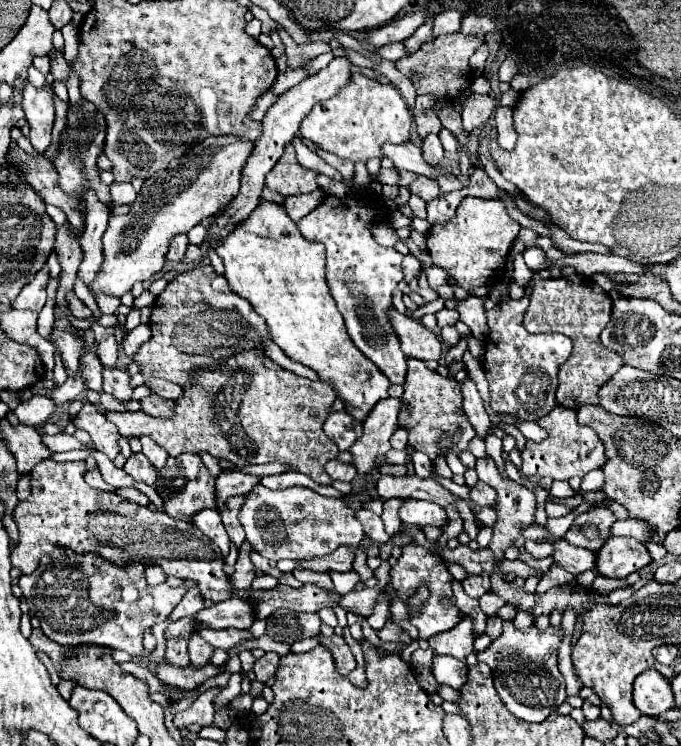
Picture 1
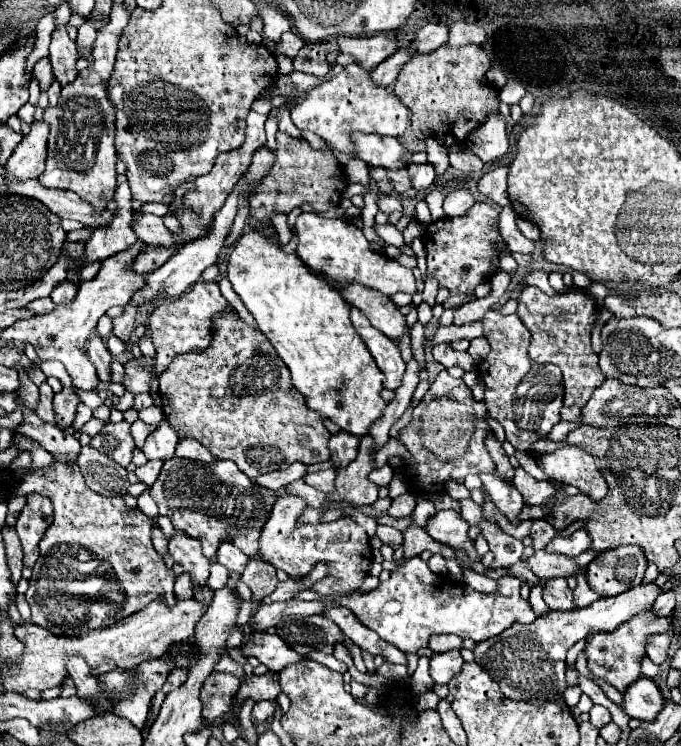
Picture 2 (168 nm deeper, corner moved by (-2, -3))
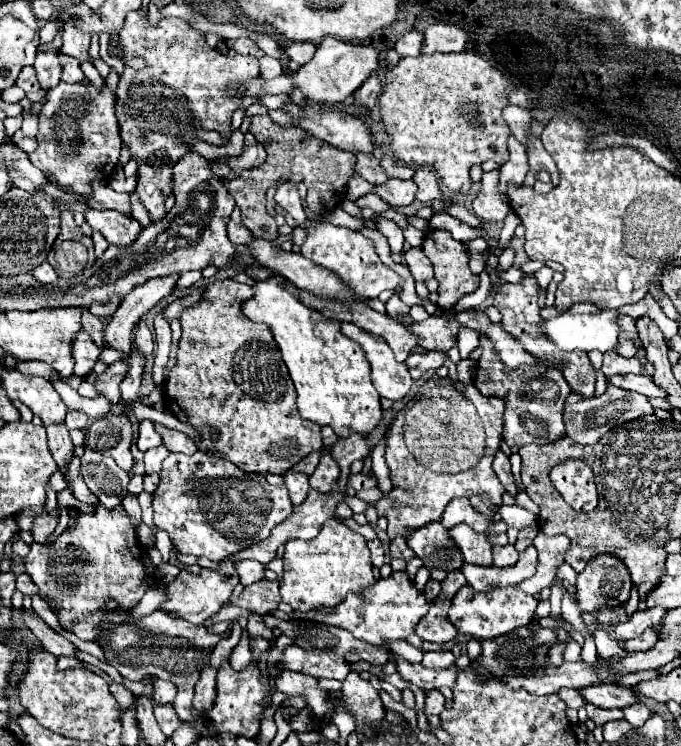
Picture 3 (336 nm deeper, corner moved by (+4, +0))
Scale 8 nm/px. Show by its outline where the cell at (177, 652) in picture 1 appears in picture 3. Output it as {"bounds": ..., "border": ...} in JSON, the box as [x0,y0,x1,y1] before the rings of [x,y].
{"bounds":[153,680,177,704],"border":[[[155,680],[153,682],[155,704],[173,704],[175,694],[177,694],[177,688],[173,682],[167,682],[167,680]]]}

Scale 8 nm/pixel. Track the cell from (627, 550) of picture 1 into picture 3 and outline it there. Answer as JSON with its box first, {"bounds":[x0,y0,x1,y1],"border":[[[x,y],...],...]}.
{"bounds":[575,554,631,616],"border":[[[609,554],[593,558],[575,582],[575,600],[579,610],[593,616],[601,610],[627,604],[629,596],[631,578],[627,568]]]}

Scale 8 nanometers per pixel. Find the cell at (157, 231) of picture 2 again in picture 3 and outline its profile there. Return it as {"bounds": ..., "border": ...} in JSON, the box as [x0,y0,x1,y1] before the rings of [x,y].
{"bounds":[47,178,131,212],"border":[[[47,178],[49,184],[57,186],[59,190],[63,192],[69,192],[75,200],[83,200],[89,208],[95,208],[95,210],[119,210],[119,212],[131,212],[131,202],[129,202],[129,194],[119,194],[115,192],[109,184],[105,182],[91,182],[91,188],[93,192],[87,194],[87,196],[81,196],[81,194],[75,194],[71,190],[71,186],[61,186],[55,182],[55,178]]]}

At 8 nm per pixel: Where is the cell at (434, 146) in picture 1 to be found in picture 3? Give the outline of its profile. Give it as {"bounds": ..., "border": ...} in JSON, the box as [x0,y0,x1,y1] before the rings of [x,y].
{"bounds":[373,178,417,208],"border":[[[391,178],[385,184],[379,184],[373,188],[373,194],[387,200],[393,208],[409,206],[415,200],[415,192],[417,192],[417,186],[413,180],[397,180],[397,178]]]}

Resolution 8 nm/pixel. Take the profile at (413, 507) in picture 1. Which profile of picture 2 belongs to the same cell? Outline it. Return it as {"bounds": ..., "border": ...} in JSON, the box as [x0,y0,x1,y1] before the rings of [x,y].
{"bounds":[425,509,481,559],"border":[[[453,509],[447,511],[437,511],[433,517],[429,517],[425,531],[439,543],[447,543],[455,549],[465,551],[471,559],[481,559],[475,549],[473,549],[473,541],[467,535],[469,525],[465,525],[465,521],[461,521],[461,515]]]}

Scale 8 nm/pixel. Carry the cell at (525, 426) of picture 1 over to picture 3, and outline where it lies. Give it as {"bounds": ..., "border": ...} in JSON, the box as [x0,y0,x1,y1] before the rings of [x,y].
{"bounds":[563,386,653,446],"border":[[[607,386],[607,392],[599,398],[583,398],[577,404],[567,404],[563,416],[565,416],[567,436],[581,446],[591,446],[591,444],[597,444],[611,428],[621,426],[631,420],[637,420],[647,414],[653,414],[653,406],[649,404],[649,400],[645,396],[635,394],[635,392],[627,392],[623,388]]]}

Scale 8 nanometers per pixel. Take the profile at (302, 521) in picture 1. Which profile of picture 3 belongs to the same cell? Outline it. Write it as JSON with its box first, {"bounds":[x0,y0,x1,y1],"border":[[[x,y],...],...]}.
{"bounds":[281,518,377,612],"border":[[[335,518],[327,520],[313,540],[291,540],[289,552],[283,556],[283,570],[281,598],[299,612],[333,610],[349,592],[361,596],[365,588],[377,582],[365,538]]]}

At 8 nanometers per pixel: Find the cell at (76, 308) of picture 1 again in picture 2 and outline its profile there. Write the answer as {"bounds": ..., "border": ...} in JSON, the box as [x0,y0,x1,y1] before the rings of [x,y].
{"bounds":[51,281,77,305],"border":[[[63,281],[53,289],[51,299],[53,299],[55,305],[71,305],[75,295],[77,295],[77,285],[69,283],[69,281]]]}

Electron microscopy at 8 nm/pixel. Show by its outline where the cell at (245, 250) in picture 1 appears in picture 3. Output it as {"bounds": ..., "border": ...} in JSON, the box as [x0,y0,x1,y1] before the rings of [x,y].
{"bounds":[243,274,381,438],"border":[[[275,274],[265,282],[257,282],[253,286],[253,298],[243,304],[243,314],[247,314],[247,318],[251,318],[253,322],[263,322],[271,328],[275,342],[283,354],[283,360],[289,368],[291,380],[297,388],[299,414],[319,426],[331,426],[339,438],[347,438],[355,432],[361,436],[371,434],[371,430],[381,422],[381,396],[371,382],[371,364],[365,358],[363,348],[341,334],[341,324],[337,320],[329,320],[317,310],[311,310],[303,306],[299,300],[295,300],[295,296],[291,296],[283,288],[283,280],[285,278],[279,278],[279,274]]]}

